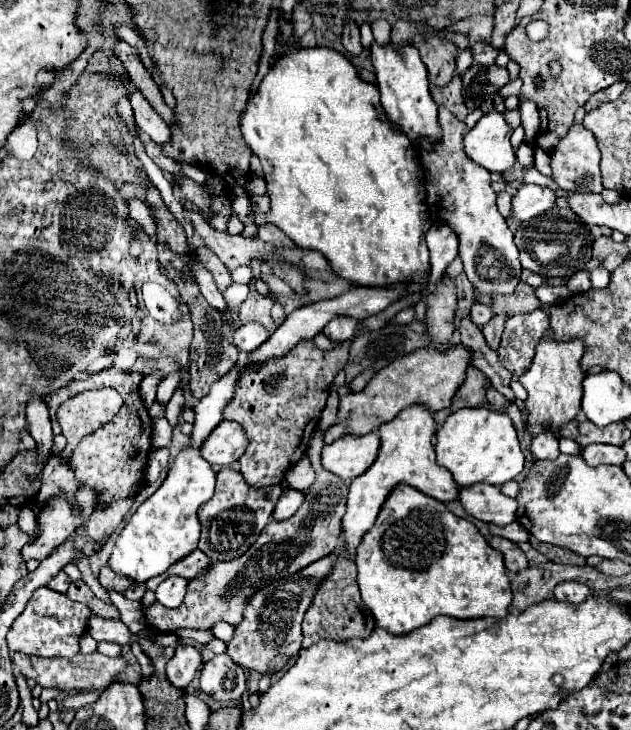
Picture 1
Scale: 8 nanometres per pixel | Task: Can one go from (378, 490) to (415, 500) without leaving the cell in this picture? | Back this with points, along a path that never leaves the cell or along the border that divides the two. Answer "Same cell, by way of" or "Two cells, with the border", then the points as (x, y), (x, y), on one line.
Two cells, with the border (376, 518), (392, 488), (400, 484), (413, 486), (420, 490), (420, 492), (424, 492), (424, 494), (443, 502)

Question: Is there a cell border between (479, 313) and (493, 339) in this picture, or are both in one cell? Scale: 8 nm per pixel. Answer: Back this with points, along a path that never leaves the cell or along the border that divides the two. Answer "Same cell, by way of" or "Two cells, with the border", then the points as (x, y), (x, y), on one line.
Two cells, with the border (481, 327), (484, 327), (495, 316), (495, 313)

